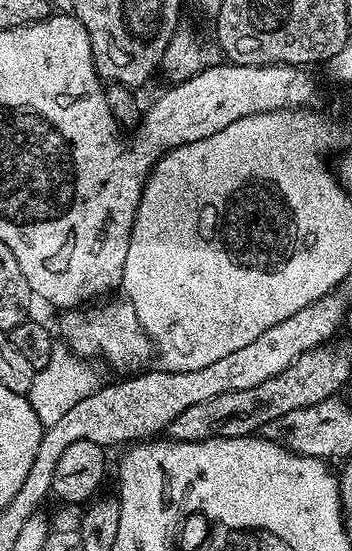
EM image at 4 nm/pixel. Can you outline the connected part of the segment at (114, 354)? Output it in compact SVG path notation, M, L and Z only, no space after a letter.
M113 298L62 310L60 338L78 357L93 361L98 355L99 358L106 359L115 370L121 371L117 373L133 373L144 368L148 364L145 362L152 355L154 358L155 348L149 340L149 334L139 325L139 317L135 317L135 307L129 303L128 298Z

